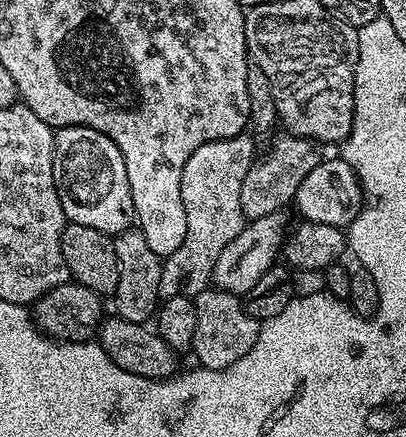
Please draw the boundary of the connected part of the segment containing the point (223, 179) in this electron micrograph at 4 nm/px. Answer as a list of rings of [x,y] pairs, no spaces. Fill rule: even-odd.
[[[242,133],[230,139],[216,139],[199,145],[199,149],[187,157],[181,178],[187,237],[183,237],[183,245],[179,245],[175,253],[164,256],[159,277],[162,300],[176,295],[196,297],[200,291],[206,290],[213,277],[215,261],[219,261],[219,253],[223,253],[223,249],[227,249],[227,245],[231,245],[245,227],[247,220],[239,205],[239,193],[243,193],[243,177],[247,177],[258,154],[253,142],[252,134]]]

